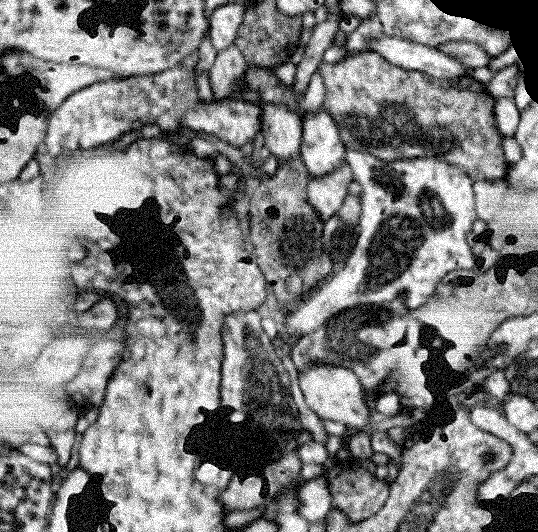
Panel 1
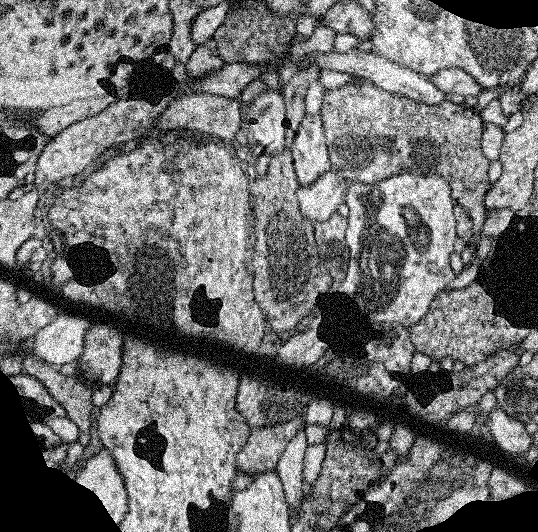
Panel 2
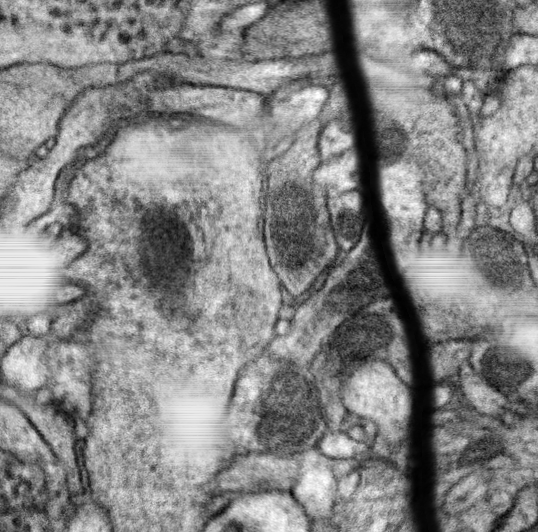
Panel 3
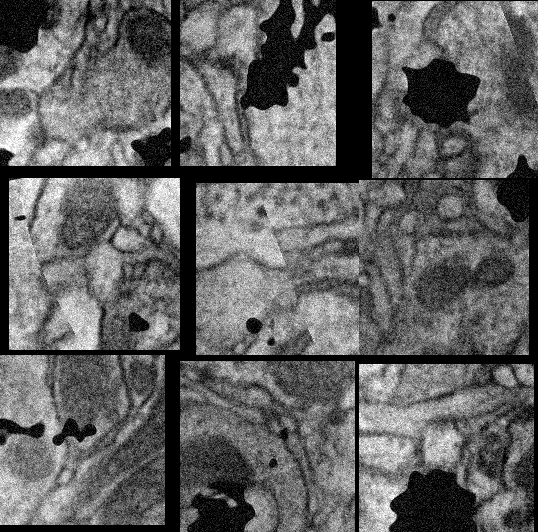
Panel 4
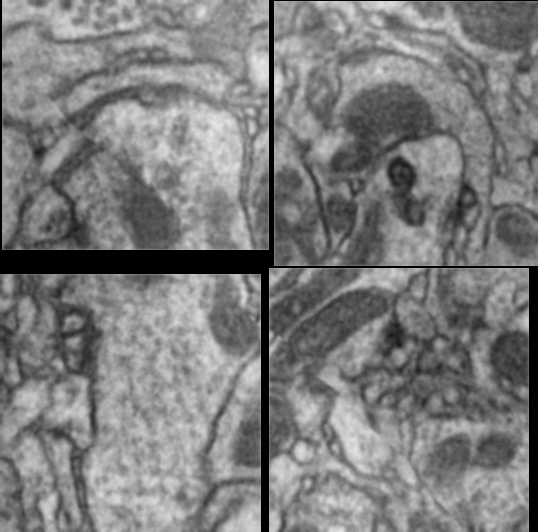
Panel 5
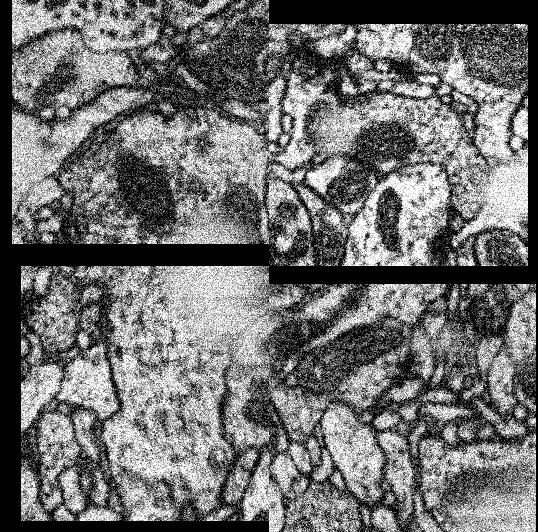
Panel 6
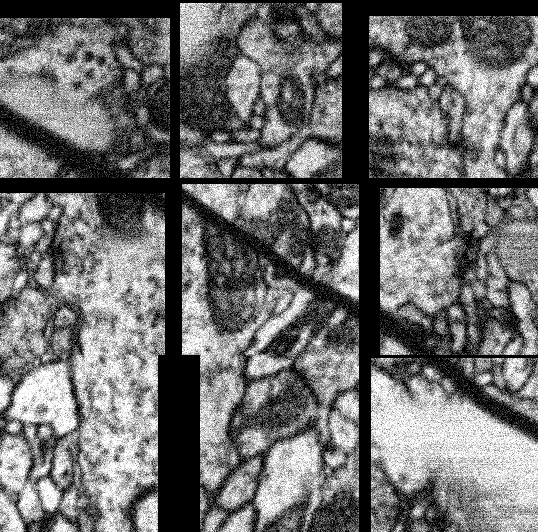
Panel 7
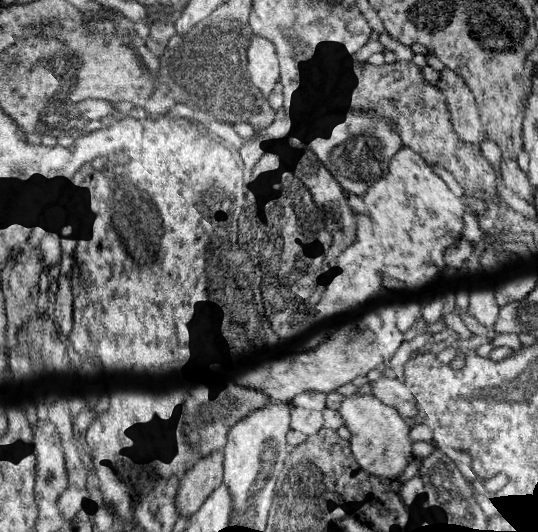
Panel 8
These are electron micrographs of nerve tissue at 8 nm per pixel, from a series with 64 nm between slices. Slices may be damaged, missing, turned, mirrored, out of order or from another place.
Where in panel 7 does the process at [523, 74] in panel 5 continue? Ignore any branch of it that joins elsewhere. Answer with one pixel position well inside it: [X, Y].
[516, 135]

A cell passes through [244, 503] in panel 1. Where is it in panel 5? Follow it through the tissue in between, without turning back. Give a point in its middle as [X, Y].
[221, 501]

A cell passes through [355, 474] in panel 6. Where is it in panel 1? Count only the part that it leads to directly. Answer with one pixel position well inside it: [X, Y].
[334, 395]

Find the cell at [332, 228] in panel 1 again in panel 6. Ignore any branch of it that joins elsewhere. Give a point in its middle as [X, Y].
[330, 235]

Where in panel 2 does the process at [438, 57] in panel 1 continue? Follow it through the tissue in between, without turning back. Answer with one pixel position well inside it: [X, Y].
[373, 67]

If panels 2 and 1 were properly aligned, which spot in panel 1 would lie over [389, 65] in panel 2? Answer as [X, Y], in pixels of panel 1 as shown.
[387, 36]

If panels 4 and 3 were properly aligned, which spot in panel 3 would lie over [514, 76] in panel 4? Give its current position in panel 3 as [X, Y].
[148, 229]

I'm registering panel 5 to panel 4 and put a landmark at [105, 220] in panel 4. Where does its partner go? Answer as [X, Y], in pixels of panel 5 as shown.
[284, 433]

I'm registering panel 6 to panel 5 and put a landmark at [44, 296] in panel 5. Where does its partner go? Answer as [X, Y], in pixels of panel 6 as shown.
[63, 272]

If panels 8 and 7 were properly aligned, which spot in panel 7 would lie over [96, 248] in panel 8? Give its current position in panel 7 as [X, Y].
[76, 220]

